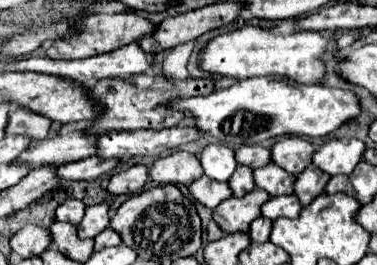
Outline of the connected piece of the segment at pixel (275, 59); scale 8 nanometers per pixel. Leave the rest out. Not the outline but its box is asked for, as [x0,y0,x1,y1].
[199,26,333,84]

